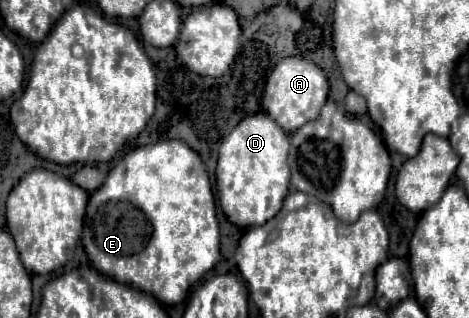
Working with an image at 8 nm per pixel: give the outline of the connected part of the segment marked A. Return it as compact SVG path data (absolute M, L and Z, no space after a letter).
M288 56L276 64L276 68L270 72L264 88L264 98L262 98L262 108L286 130L294 132L306 122L318 118L320 108L324 106L328 98L328 78L326 74L308 60Z

